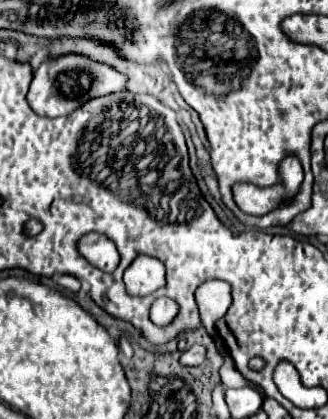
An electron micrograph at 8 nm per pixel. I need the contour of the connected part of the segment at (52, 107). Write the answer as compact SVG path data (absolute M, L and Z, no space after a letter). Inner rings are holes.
M62 55L58 59L50 57L38 67L30 83L26 99L32 111L36 111L36 115L56 119L56 117L70 115L76 107L80 107L92 97L122 91L124 85L126 85L126 75L120 75L108 65L90 61L88 57L82 57L82 55ZM56 75L58 75L58 83L56 83Z

